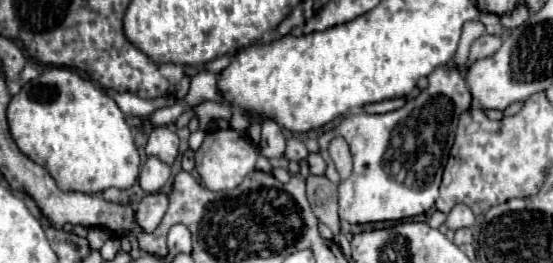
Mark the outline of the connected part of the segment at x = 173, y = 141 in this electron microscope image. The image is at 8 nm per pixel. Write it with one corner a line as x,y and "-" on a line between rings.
158,126
148,136
146,154
156,156
162,162
166,162
168,166
172,166
180,154
180,138
168,126

